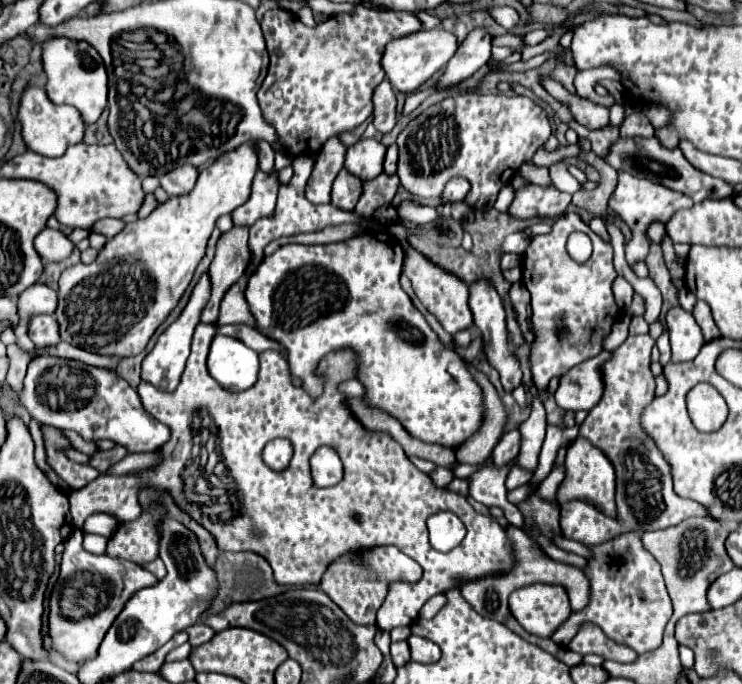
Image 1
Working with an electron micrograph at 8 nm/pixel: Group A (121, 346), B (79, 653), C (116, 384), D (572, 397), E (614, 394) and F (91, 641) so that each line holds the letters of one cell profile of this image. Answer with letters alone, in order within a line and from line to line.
A
B F
C
D
E

